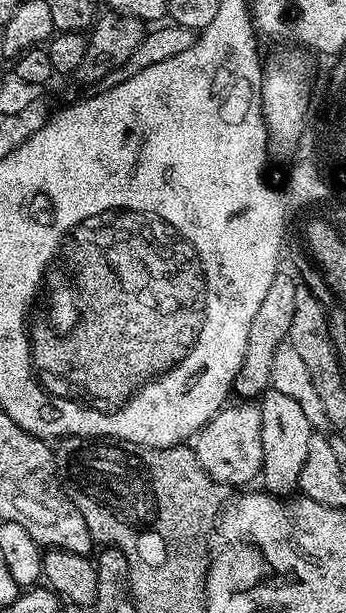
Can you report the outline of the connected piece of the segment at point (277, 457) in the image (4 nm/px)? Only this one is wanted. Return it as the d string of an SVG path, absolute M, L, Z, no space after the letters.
M270 387L260 397L259 407L263 418L263 466L260 479L265 480L264 491L274 494L292 493L297 488L303 462L307 462L307 442L313 437L315 430L311 422L307 422L303 406L299 406L299 402L291 398L291 394L283 394Z

